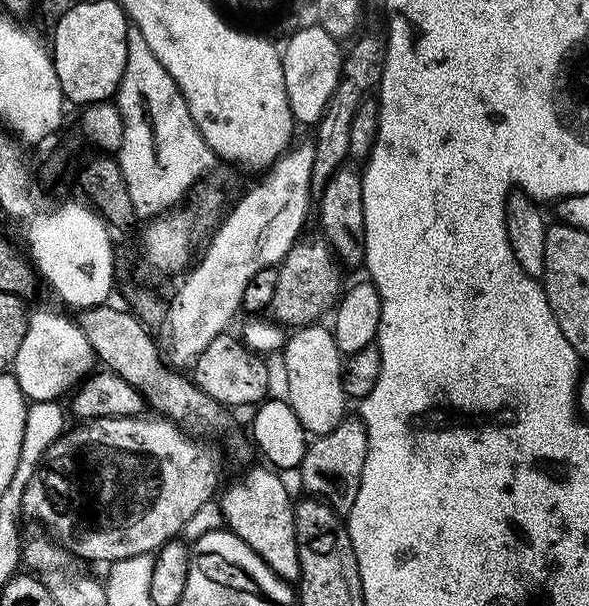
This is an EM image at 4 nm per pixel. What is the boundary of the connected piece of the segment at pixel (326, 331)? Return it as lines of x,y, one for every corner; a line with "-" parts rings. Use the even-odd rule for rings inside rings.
312,325
292,330
286,336
286,342
281,350
283,371
287,374
287,392
285,392
285,398
293,409
293,413
297,413
297,421
301,421
301,425
307,430
308,436
311,437
324,435
333,429
337,429
339,422
345,418
346,411
343,410
349,406
349,400
343,394
343,386
341,385
344,356
340,354
337,341
332,335
332,328
327,325
323,326

